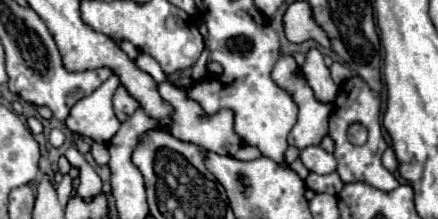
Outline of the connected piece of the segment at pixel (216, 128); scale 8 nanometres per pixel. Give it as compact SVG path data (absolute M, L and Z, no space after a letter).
M164 81L160 83L160 95L172 103L174 107L174 115L172 115L172 125L168 127L168 131L182 139L182 141L188 141L188 143L194 143L202 149L208 149L208 151L214 151L214 153L220 153L220 155L234 155L240 147L242 147L242 139L238 139L236 131L234 131L234 111L230 109L222 109L222 111L216 111L214 115L206 115L202 111L202 107L188 97L186 89L182 87L176 87L174 83L170 81Z

